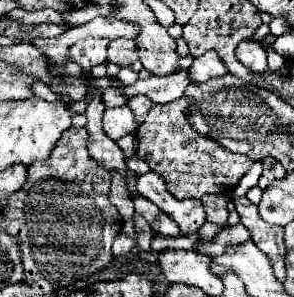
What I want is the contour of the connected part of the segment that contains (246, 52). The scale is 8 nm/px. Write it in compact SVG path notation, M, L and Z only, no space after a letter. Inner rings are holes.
M254 40L240 42L236 48L236 58L252 72L260 74L266 70L266 48L260 42Z

